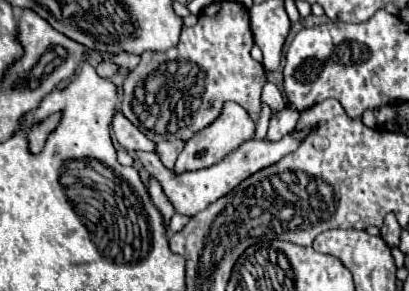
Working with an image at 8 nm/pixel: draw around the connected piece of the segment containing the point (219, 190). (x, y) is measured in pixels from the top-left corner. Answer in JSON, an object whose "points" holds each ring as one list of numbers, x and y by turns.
{"points":[[317,125,309,127,309,129,295,129,291,133,287,133,285,137,281,137,279,141,269,141,269,139,247,139,245,143,241,143,241,147,237,147,235,151,231,151,229,155,225,155,219,163,207,167,207,169,199,169,199,171,185,171,181,175,169,171,155,153,137,153,137,157,141,159,143,167,161,183,161,189,163,193,167,195,167,199,171,201,173,209,181,215,187,215,187,217,193,217,195,213,207,209,213,201,217,201,219,197,227,195,231,189,235,189,241,181,245,181,247,177,251,177,253,173,269,167,269,165,275,165,279,163,287,153,295,151,301,141,313,133,317,129]]}

